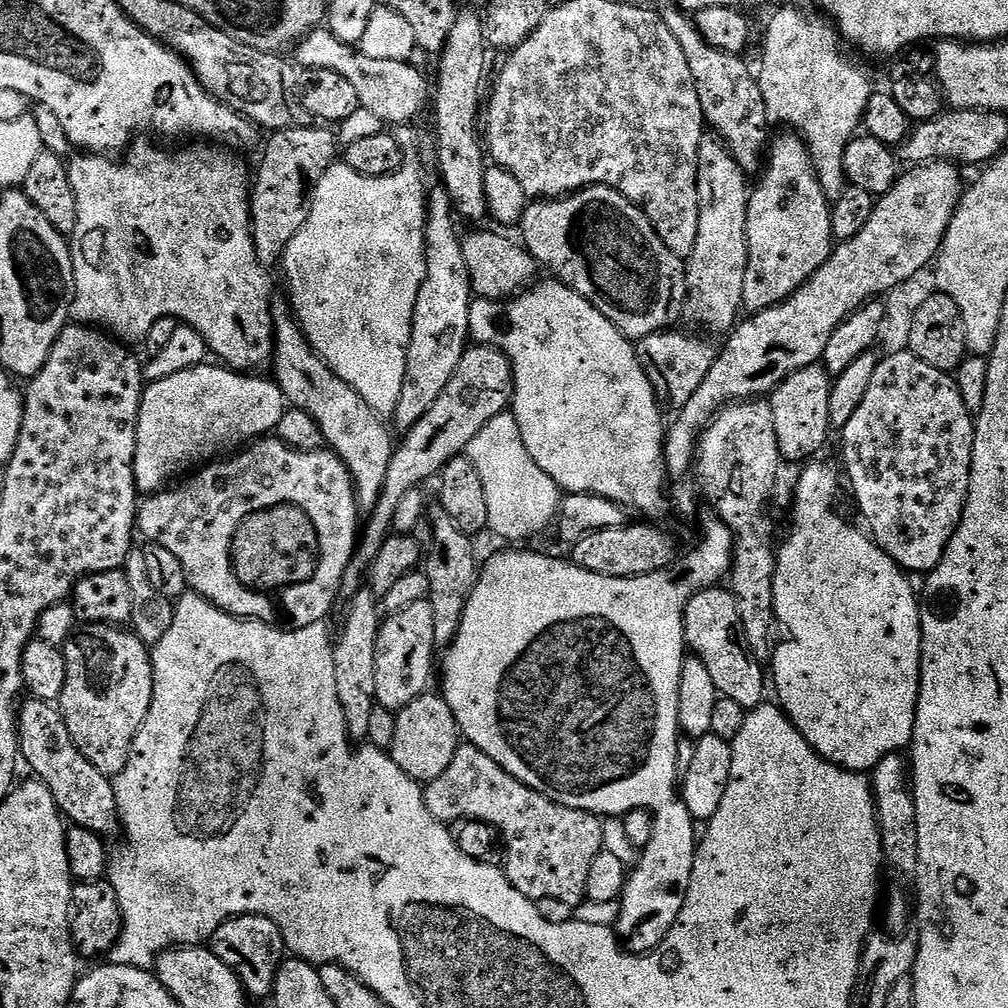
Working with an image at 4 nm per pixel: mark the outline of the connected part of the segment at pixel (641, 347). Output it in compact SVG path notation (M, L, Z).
M665 330L650 334L638 341L635 350L656 399L661 402L672 400L673 409L679 410L686 406L686 402L690 402L690 398L694 398L694 390L698 390L706 374L710 374L710 366L714 366L718 348L688 332L676 331Z

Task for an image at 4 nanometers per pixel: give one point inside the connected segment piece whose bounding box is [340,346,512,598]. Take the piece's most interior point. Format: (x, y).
(481, 390)

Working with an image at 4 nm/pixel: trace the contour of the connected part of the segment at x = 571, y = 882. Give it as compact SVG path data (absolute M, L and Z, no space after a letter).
M464 742L454 754L454 762L446 766L446 774L427 781L424 788L426 810L434 814L436 820L450 826L456 820L481 820L494 826L500 832L506 849L506 863L502 871L524 897L533 902L542 898L559 898L570 905L585 903L587 897L587 879L590 868L598 854L604 851L604 820L593 812L574 810L562 806L538 790L530 790L518 778L506 774L490 754L482 754L473 744Z

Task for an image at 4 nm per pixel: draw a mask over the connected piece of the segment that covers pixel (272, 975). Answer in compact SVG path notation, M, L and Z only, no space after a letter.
M233 916L225 924L218 926L218 930L211 938L210 950L215 956L222 958L222 962L226 962L226 966L230 966L234 974L238 974L249 997L273 995L276 975L286 959L286 949L282 930L274 922L270 922L270 918Z

